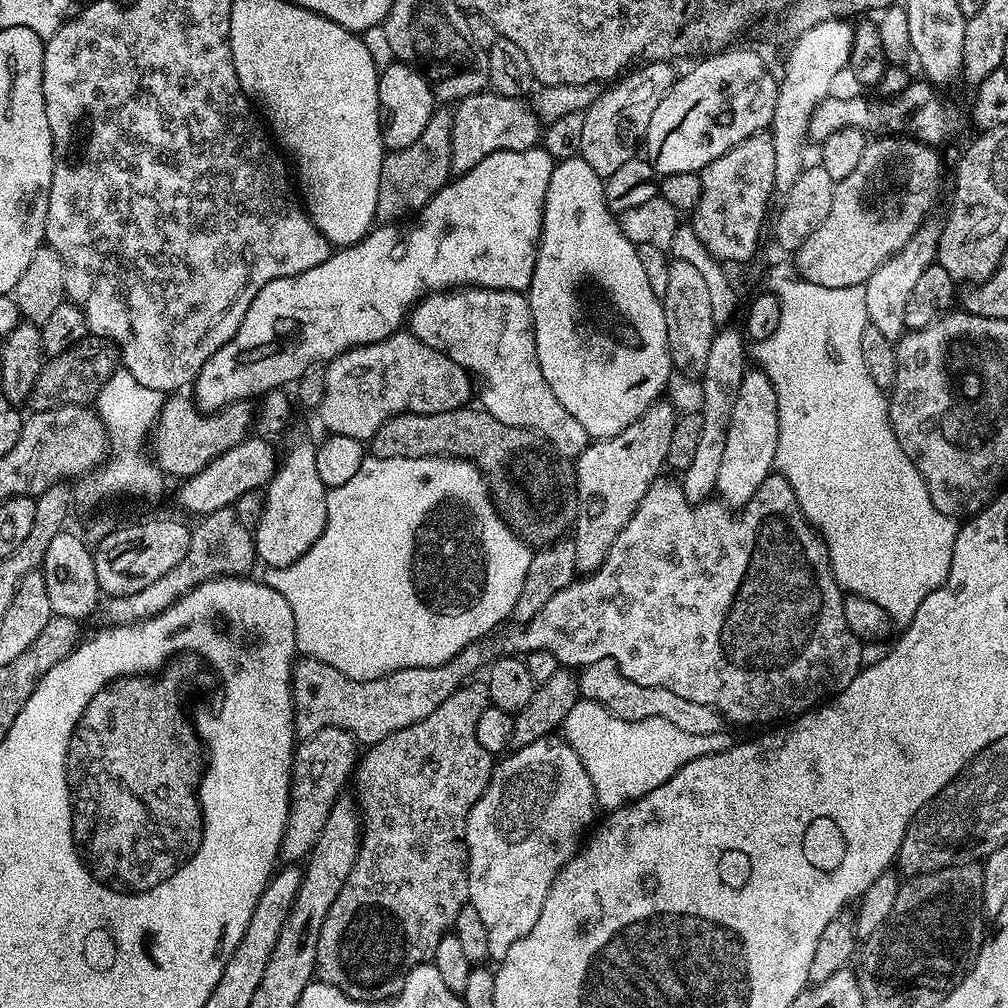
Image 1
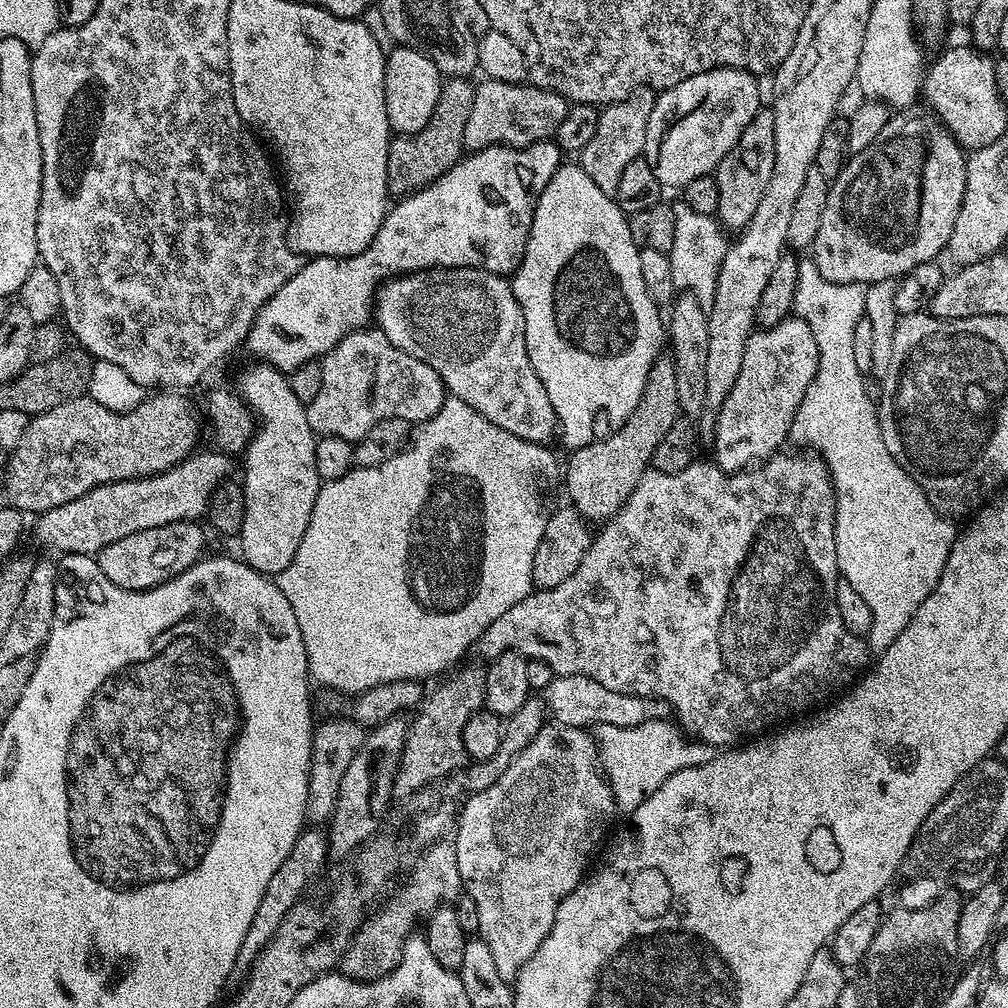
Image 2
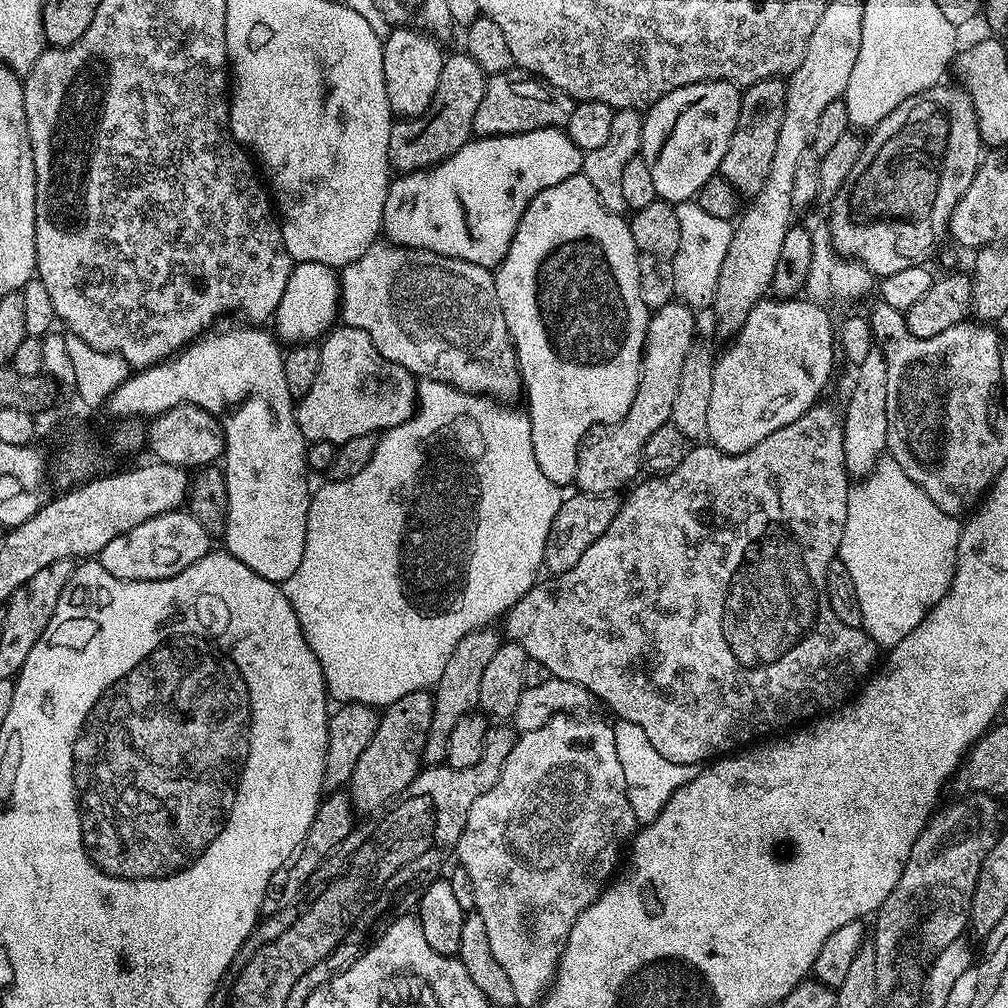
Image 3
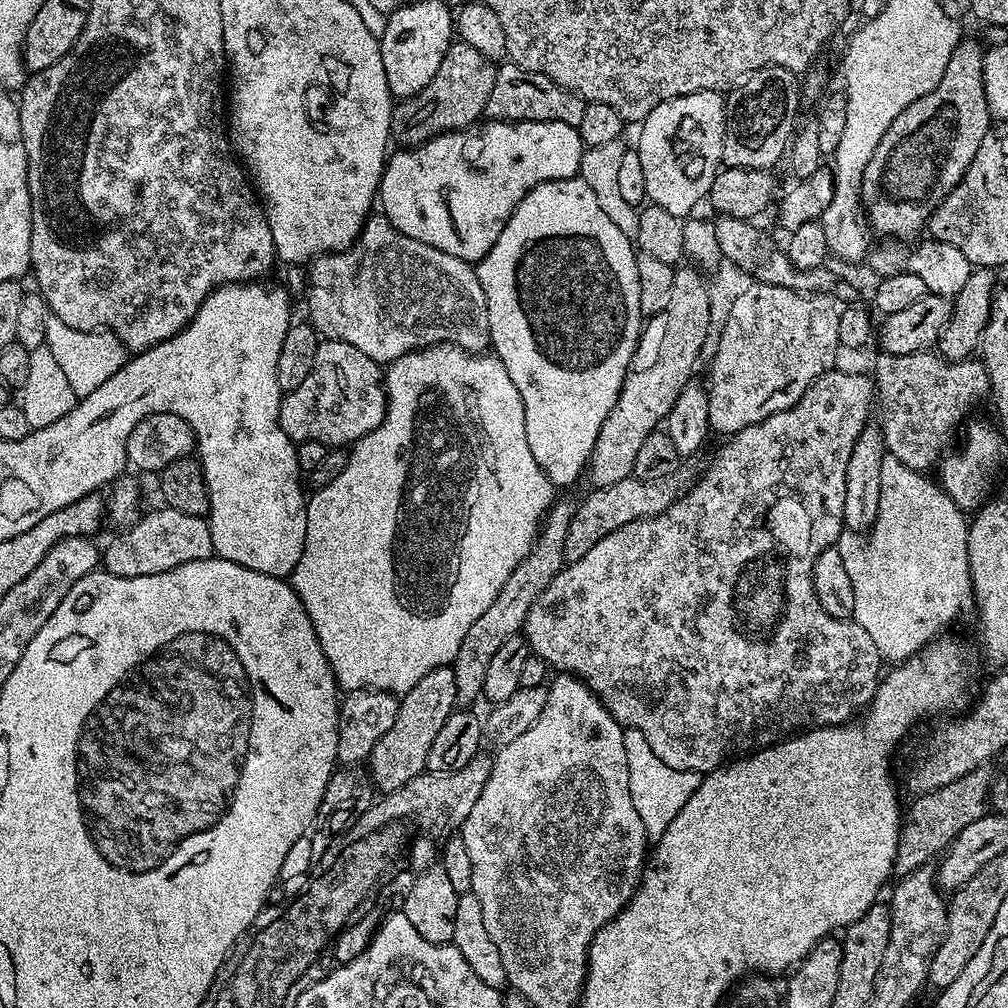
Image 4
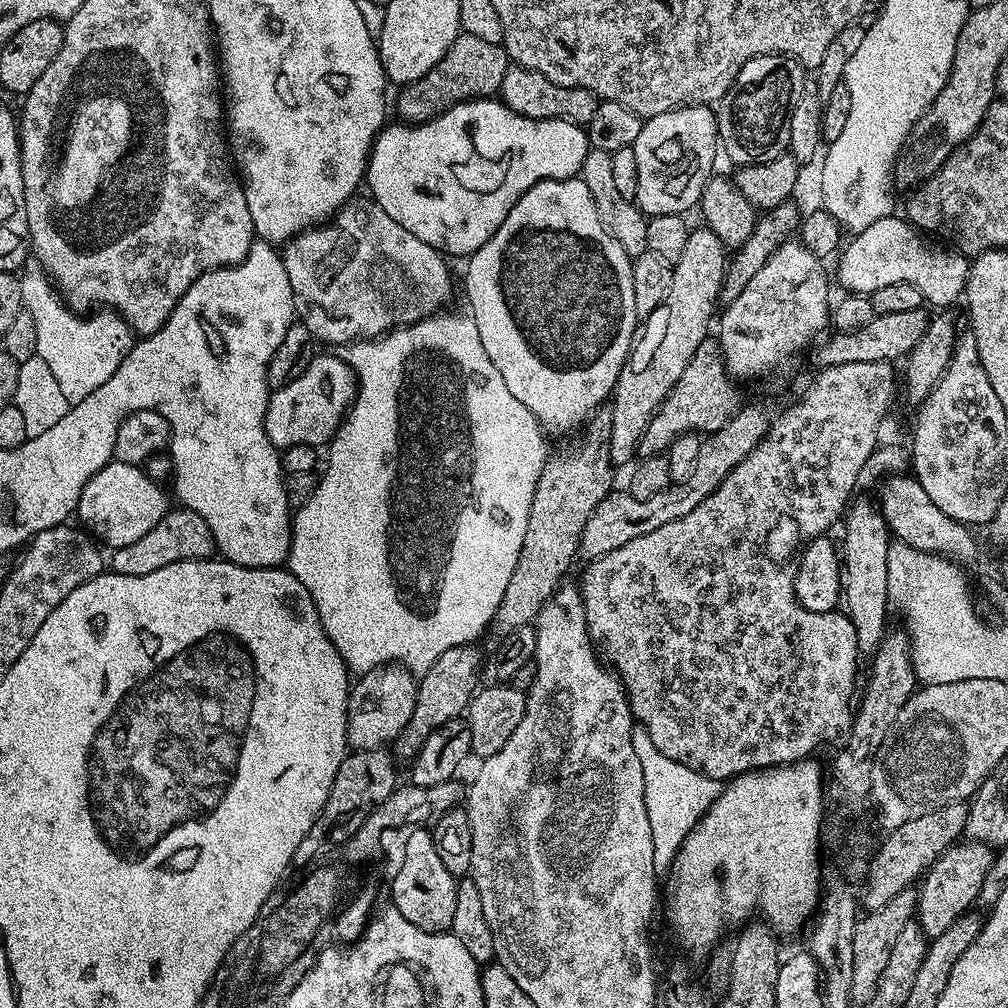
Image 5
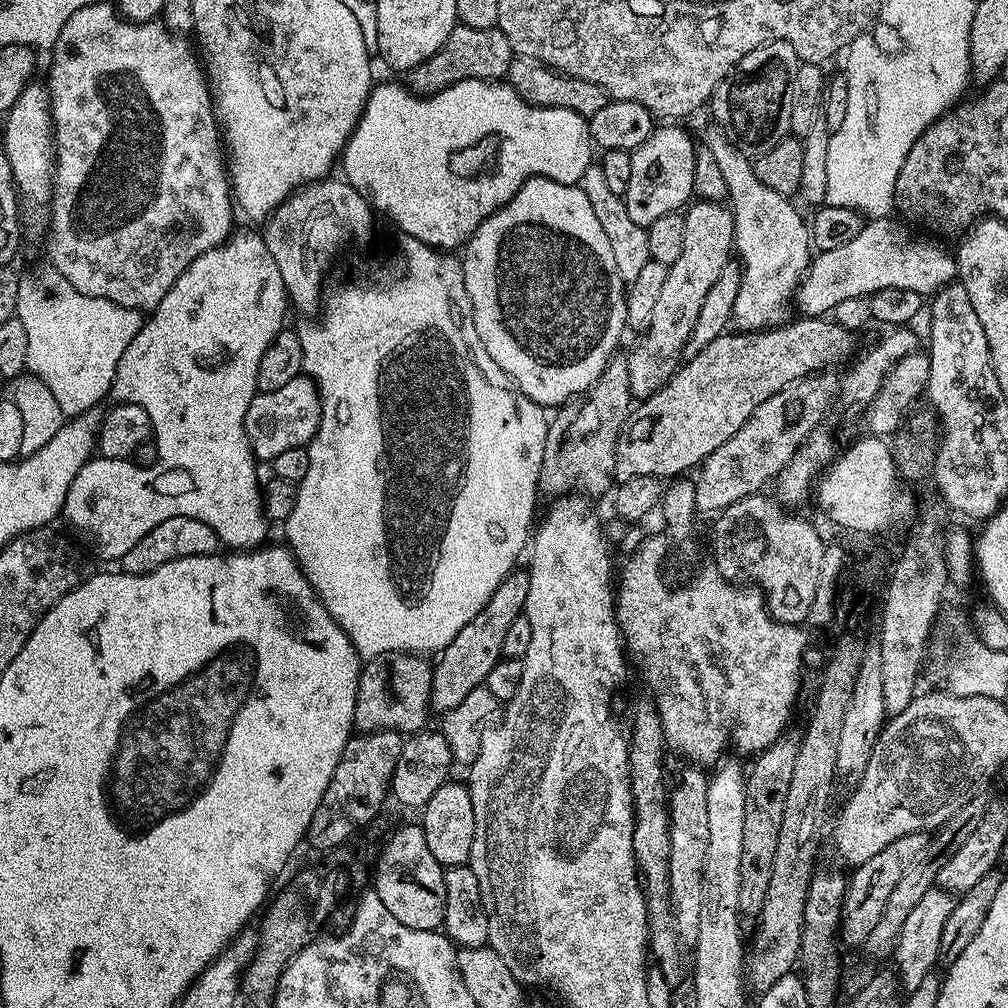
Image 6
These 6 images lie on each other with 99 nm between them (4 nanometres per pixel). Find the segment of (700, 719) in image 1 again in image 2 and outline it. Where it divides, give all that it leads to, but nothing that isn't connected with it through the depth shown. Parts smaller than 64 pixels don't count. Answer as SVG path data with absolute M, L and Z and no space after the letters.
M582 674L569 676L553 675L548 688L543 689L542 699L546 705L546 712L552 716L557 725L565 728L591 729L598 724L610 726L638 726L647 720L658 720L669 715L670 709L665 700L651 700L645 696L631 696L618 694L614 690L606 690L602 682L594 682L594 678Z

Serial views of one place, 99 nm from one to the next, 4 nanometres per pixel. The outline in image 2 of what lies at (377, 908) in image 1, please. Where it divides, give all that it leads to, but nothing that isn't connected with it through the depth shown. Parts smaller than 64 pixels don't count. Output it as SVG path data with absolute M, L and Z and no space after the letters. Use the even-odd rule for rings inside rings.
M476 663L477 665L467 664L457 667L451 675L444 678L449 678L449 680L441 679L439 681L441 684L433 692L431 689L425 695L415 713L417 716L411 717L406 746L402 750L400 769L396 775L395 791L397 793L419 793L432 786L428 784L434 783L435 780L443 781L465 767L466 757L462 746L462 730L466 730L466 722L470 722L473 714L484 708L486 698L485 669L479 663ZM433 842L420 853L407 873L408 881L395 889L394 895L379 910L361 924L352 944L344 951L344 958L338 968L352 980L377 980L398 966L404 957L404 943L417 931L416 923L430 917L437 908L451 905L461 895L464 883L458 874L458 854L455 843ZM412 871L412 873L410 873ZM393 899L393 900L392 900ZM392 900L392 901L391 901ZM389 903L389 904L388 904ZM388 904L388 905L387 905ZM385 907L385 908L384 908ZM384 908L384 909L383 909ZM381 911L381 912L380 912Z

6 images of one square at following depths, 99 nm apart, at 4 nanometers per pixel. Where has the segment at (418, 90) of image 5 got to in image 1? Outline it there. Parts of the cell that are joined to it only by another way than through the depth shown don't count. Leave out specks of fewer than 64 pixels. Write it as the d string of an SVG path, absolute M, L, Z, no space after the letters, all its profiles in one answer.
M444 106L437 107L432 113L426 130L418 134L418 142L410 146L389 151L382 162L382 174L378 178L378 206L376 220L381 225L392 226L403 216L419 214L424 207L438 195L441 188L449 183L453 175L450 158L450 134L452 133L452 115Z

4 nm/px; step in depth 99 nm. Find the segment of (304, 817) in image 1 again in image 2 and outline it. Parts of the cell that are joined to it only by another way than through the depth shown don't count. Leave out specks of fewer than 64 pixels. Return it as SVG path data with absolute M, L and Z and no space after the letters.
M347 715L336 716L333 720L324 720L315 725L312 734L312 757L308 771L308 789L306 790L305 817L313 825L320 826L331 820L334 802L338 802L338 789L342 787L342 778L346 775L354 754L362 750L366 735L365 725Z

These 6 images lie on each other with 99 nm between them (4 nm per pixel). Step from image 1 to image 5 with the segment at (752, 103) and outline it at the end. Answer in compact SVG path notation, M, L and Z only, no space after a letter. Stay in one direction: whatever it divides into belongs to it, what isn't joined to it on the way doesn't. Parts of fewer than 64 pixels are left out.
M689 106L675 108L666 114L647 117L640 125L638 138L632 143L634 162L638 162L638 190L635 205L651 218L662 214L679 216L687 213L687 208L695 209L700 203L704 183L713 175L718 156L718 137L716 134L716 113L708 106Z

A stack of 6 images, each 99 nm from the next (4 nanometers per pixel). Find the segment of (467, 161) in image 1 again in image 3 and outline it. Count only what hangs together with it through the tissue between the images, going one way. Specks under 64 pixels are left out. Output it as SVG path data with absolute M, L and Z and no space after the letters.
M493 72L488 76L486 94L482 94L482 102L474 114L472 131L477 137L482 137L513 136L543 128L563 129L570 122L570 114L574 114L576 103L562 90L547 84L531 72Z

